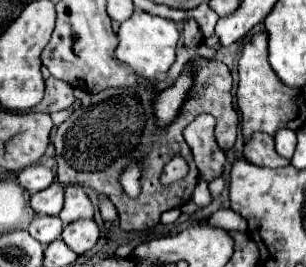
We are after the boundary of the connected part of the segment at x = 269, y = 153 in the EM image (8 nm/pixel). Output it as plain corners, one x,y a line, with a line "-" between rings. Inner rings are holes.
252,135
244,145
244,155
250,163
260,167
286,167
290,159
284,159
276,153
274,139
270,135

